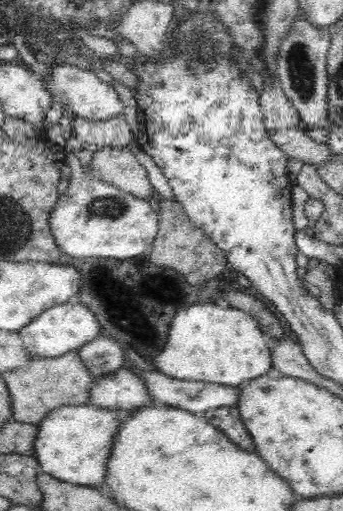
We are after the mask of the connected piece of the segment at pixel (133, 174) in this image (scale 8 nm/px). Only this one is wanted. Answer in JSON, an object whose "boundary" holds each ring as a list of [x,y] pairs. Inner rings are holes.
{"boundary":[[[97,148],[91,163],[100,179],[118,190],[145,201],[159,198],[145,166],[125,148]]]}

